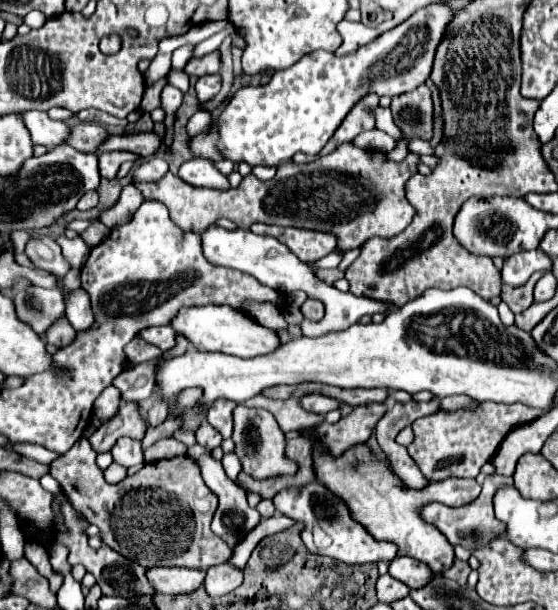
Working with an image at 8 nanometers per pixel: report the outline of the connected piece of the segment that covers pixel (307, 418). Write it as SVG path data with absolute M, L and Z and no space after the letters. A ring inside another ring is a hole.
M257 395L249 401L245 401L247 407L261 407L261 409L267 409L275 415L279 427L283 429L283 433L287 431L303 431L303 429L313 429L315 423L323 423L323 415L315 415L315 413L309 413L305 411L301 405L299 405L299 399L291 397L291 399L285 399L285 401L277 401L277 399L267 399L263 395Z

